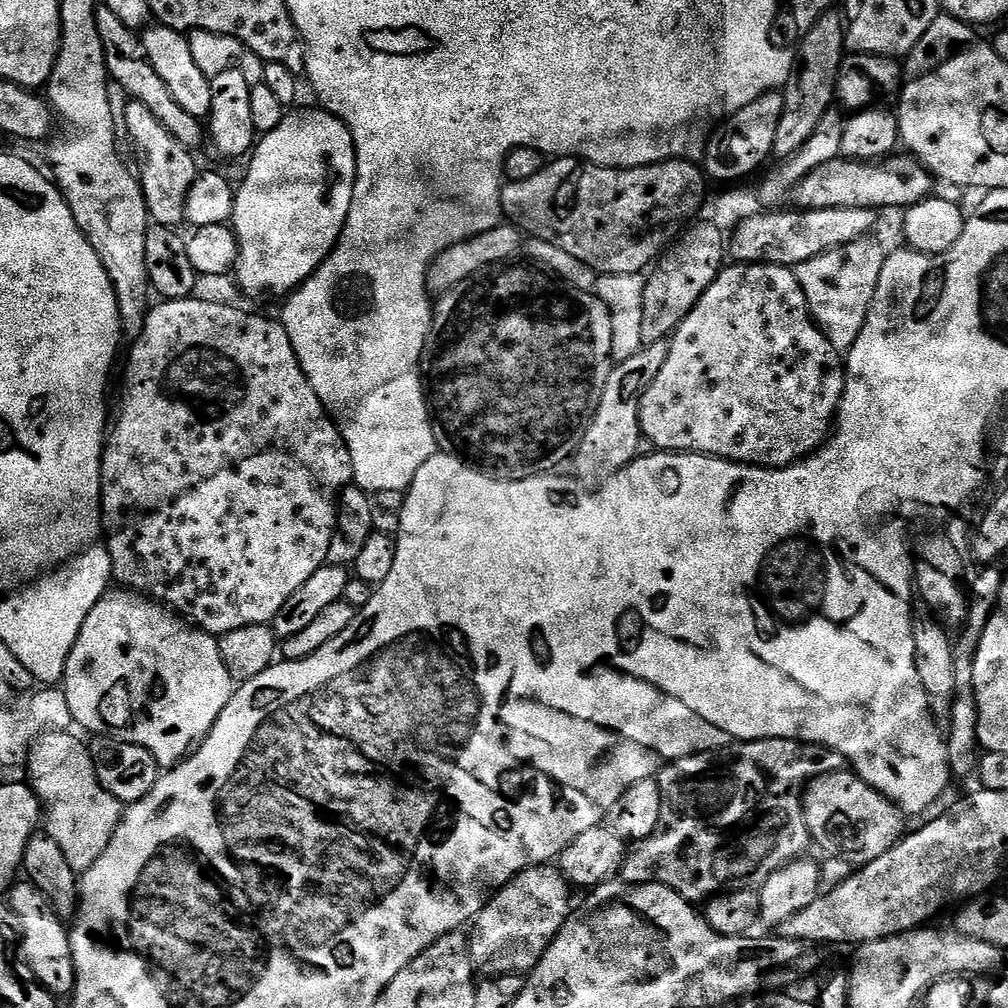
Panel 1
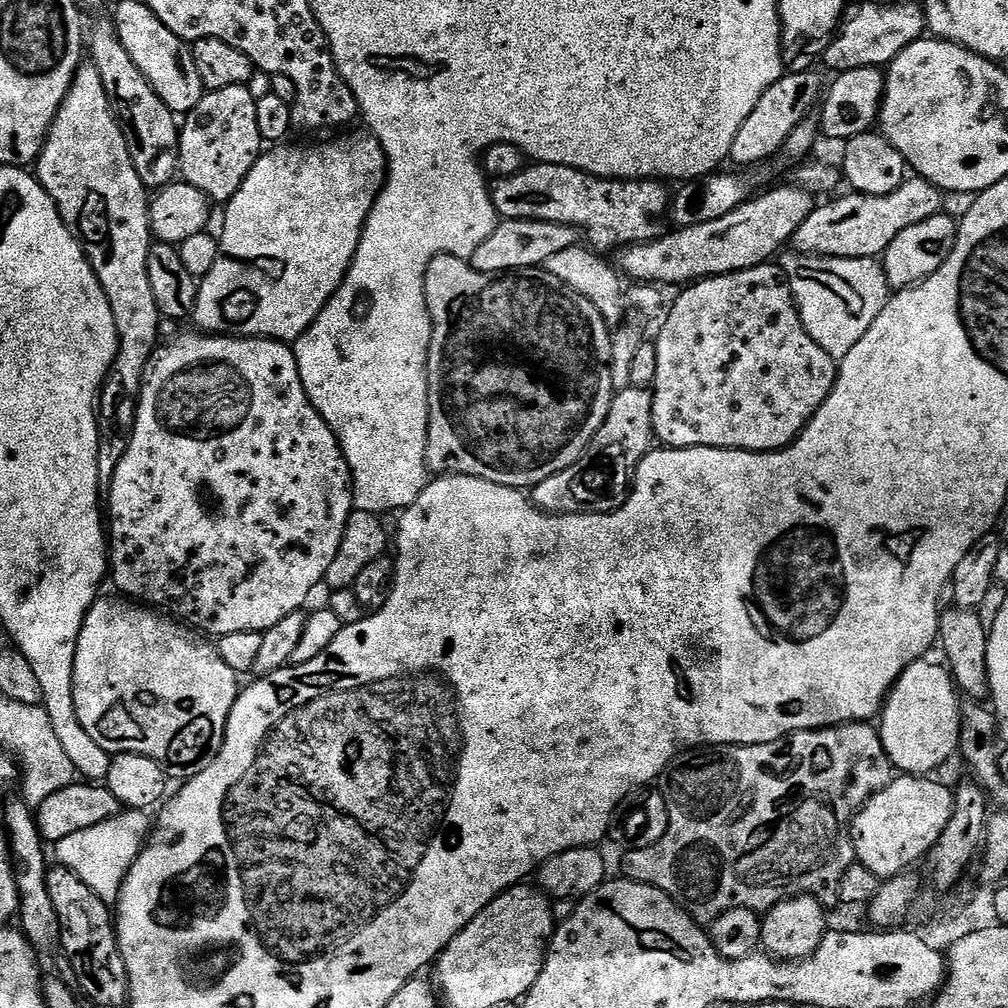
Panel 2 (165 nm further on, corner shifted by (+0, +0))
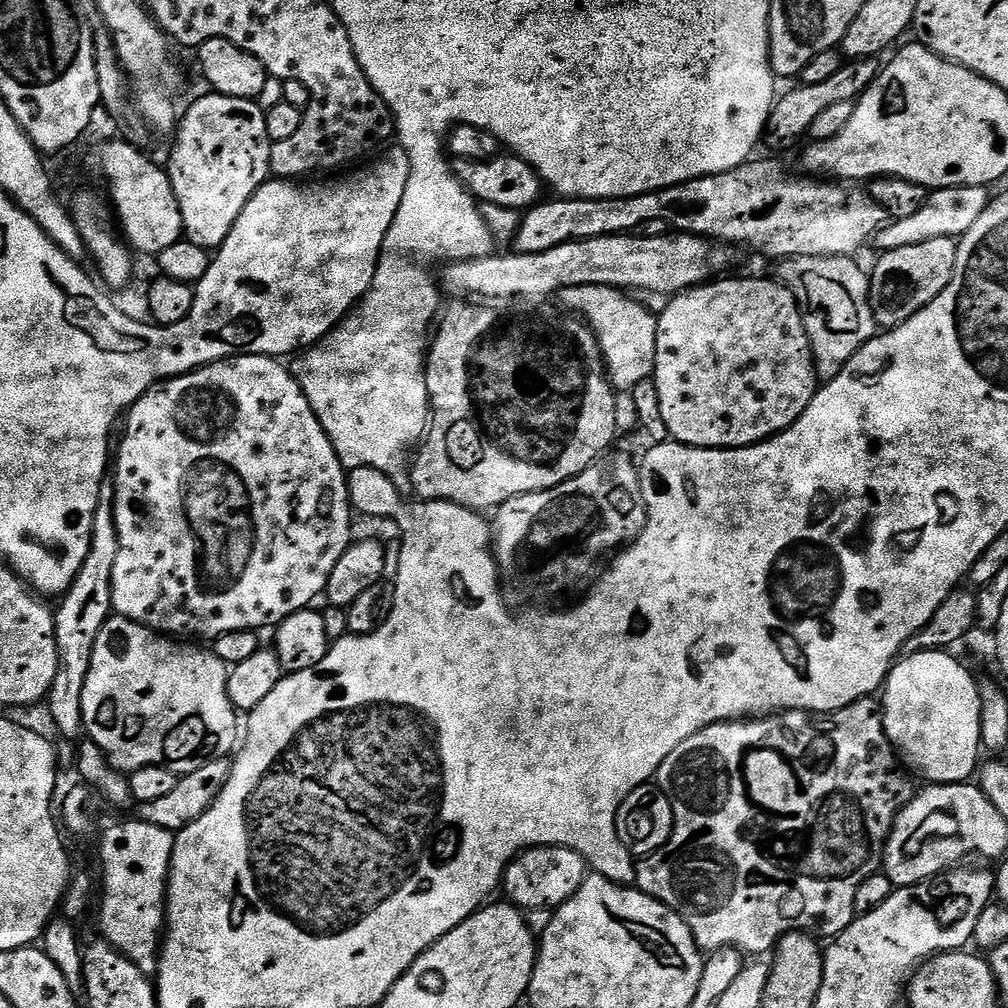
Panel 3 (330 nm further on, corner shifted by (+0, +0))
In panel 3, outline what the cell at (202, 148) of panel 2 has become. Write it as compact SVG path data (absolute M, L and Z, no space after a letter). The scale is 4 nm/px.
M207 95L183 109L166 171L182 210L184 236L194 246L215 250L234 230L246 202L270 179L273 142L266 134L265 109L257 101Z

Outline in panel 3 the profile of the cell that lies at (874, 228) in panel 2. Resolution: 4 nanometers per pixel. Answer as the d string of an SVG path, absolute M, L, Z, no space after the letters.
M985 186L935 189L916 214L893 219L885 224L884 229L876 236L875 247L880 247L879 251L885 253L902 246L918 246L918 242L930 242L930 238L962 237L970 230L970 226L974 226L974 222L978 222L978 218L982 218L982 210L986 210L990 199L988 192L989 189Z

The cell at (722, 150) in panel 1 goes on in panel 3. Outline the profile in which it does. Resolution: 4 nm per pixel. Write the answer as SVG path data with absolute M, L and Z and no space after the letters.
M879 59L854 60L845 63L834 74L834 78L826 78L826 82L817 84L801 83L800 88L793 92L788 92L777 99L772 108L772 117L768 120L766 129L767 135L772 135L772 140L776 144L792 144L795 140L805 139L808 136L810 126L814 126L814 118L818 114L823 114L830 106L837 102L855 102L860 99L860 95L876 81L880 74L882 64Z

